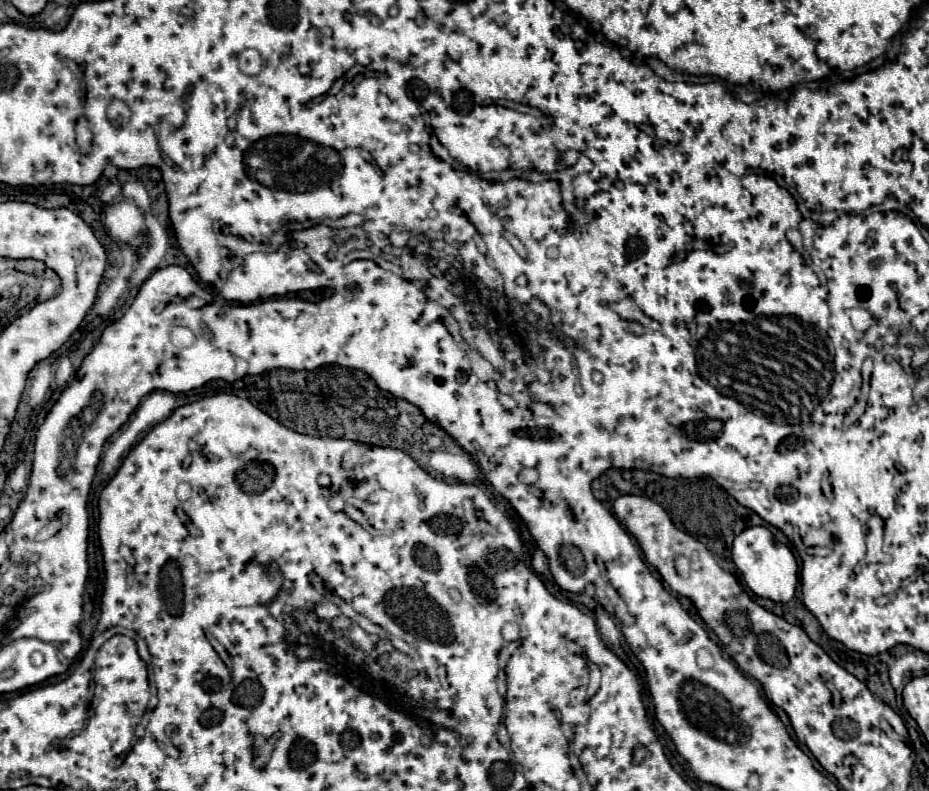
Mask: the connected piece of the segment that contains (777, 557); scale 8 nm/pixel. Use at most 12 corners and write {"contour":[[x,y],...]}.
{"contour":[[765,526],[743,530],[733,562],[761,598],[789,602],[799,582],[793,552]]}

